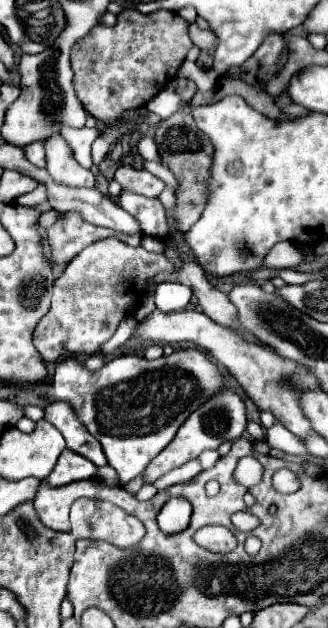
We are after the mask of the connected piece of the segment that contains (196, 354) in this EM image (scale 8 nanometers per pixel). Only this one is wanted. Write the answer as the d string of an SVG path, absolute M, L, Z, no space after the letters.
M186 348L176 350L170 356L162 356L158 360L146 360L136 354L124 354L108 360L98 372L88 372L80 362L68 358L56 364L56 374L52 386L46 390L48 400L68 400L82 424L90 430L94 438L102 444L102 450L108 458L108 464L118 472L120 482L126 484L138 474L144 472L144 468L150 464L154 456L158 456L176 436L178 428L184 424L184 420L212 394L218 394L228 384L224 380L224 372L208 360L204 350L200 348Z

